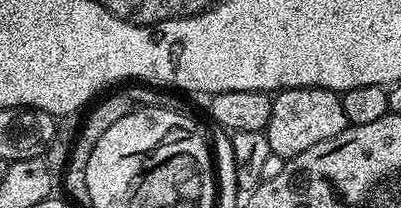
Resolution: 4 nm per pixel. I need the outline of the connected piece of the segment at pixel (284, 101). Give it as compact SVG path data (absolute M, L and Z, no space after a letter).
M297 87L278 90L272 96L265 132L272 153L290 159L301 155L301 151L309 151L309 147L317 147L317 143L325 143L341 135L347 127L343 98L334 89Z

